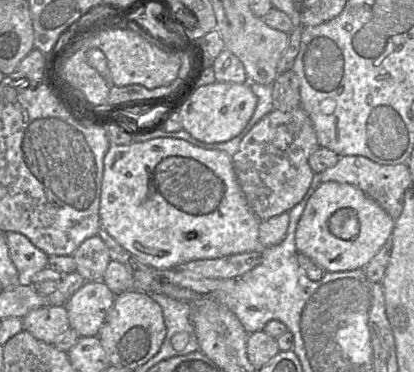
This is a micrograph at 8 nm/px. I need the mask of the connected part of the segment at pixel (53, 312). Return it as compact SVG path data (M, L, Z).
M46 306L30 311L22 318L23 330L36 339L53 344L56 338L70 328L64 306Z

